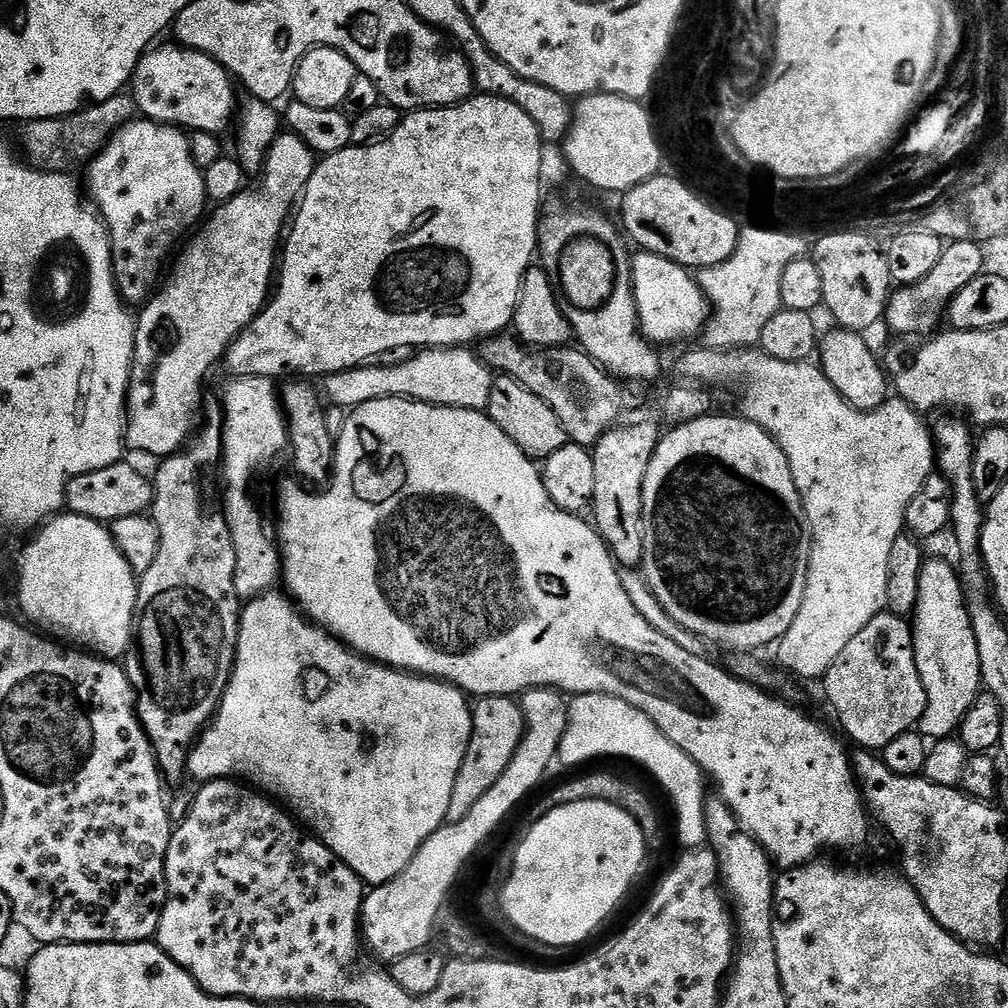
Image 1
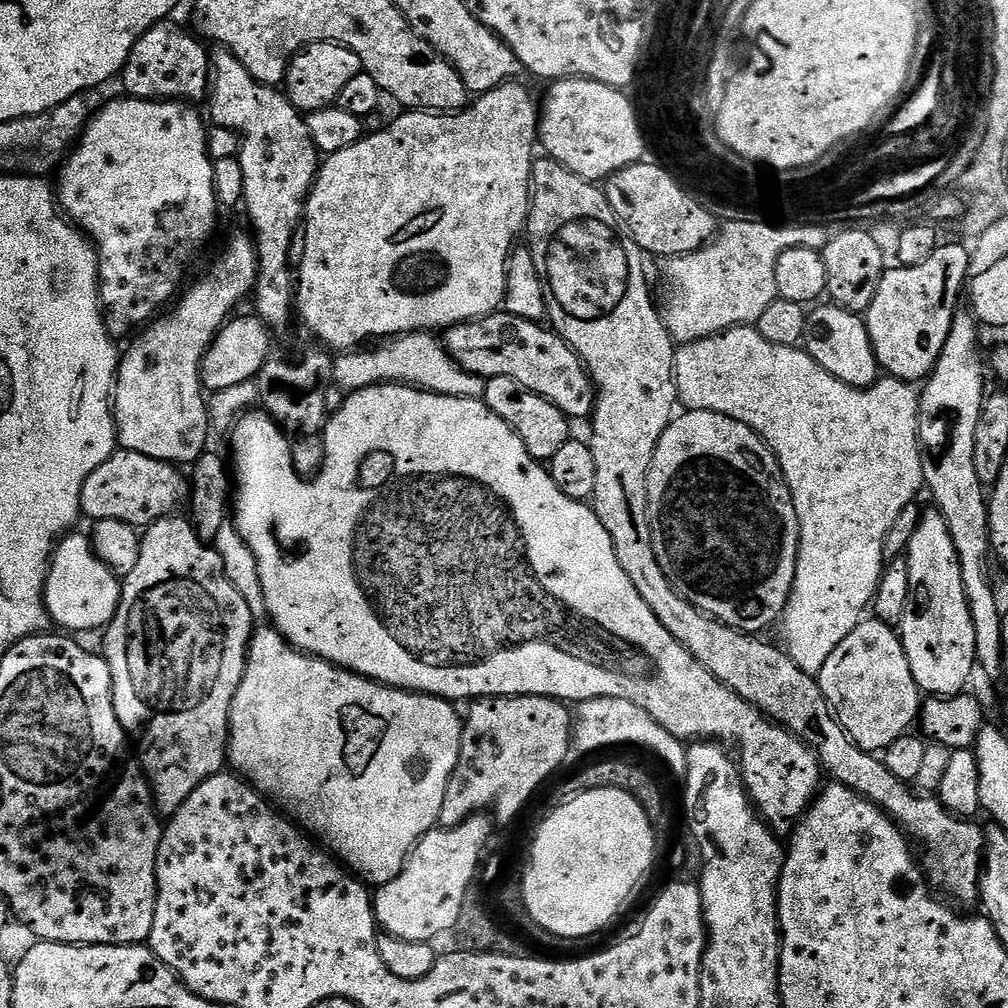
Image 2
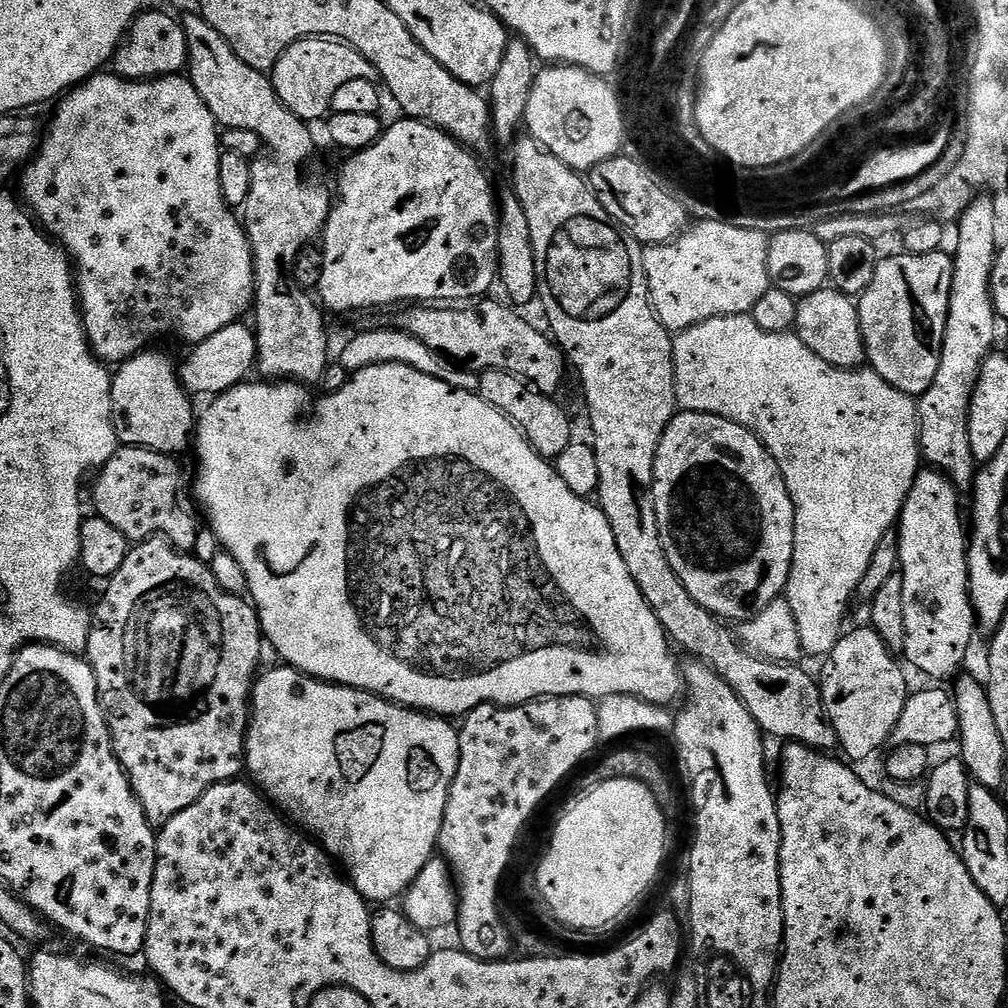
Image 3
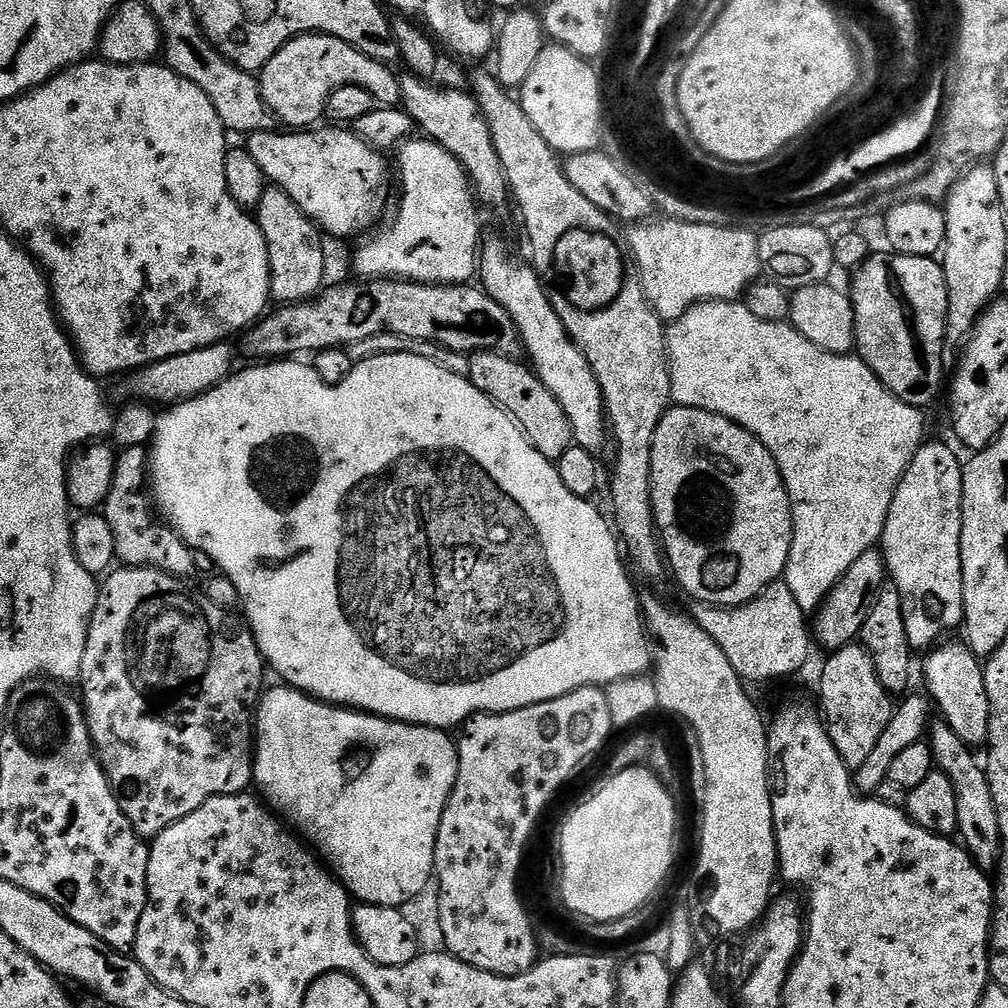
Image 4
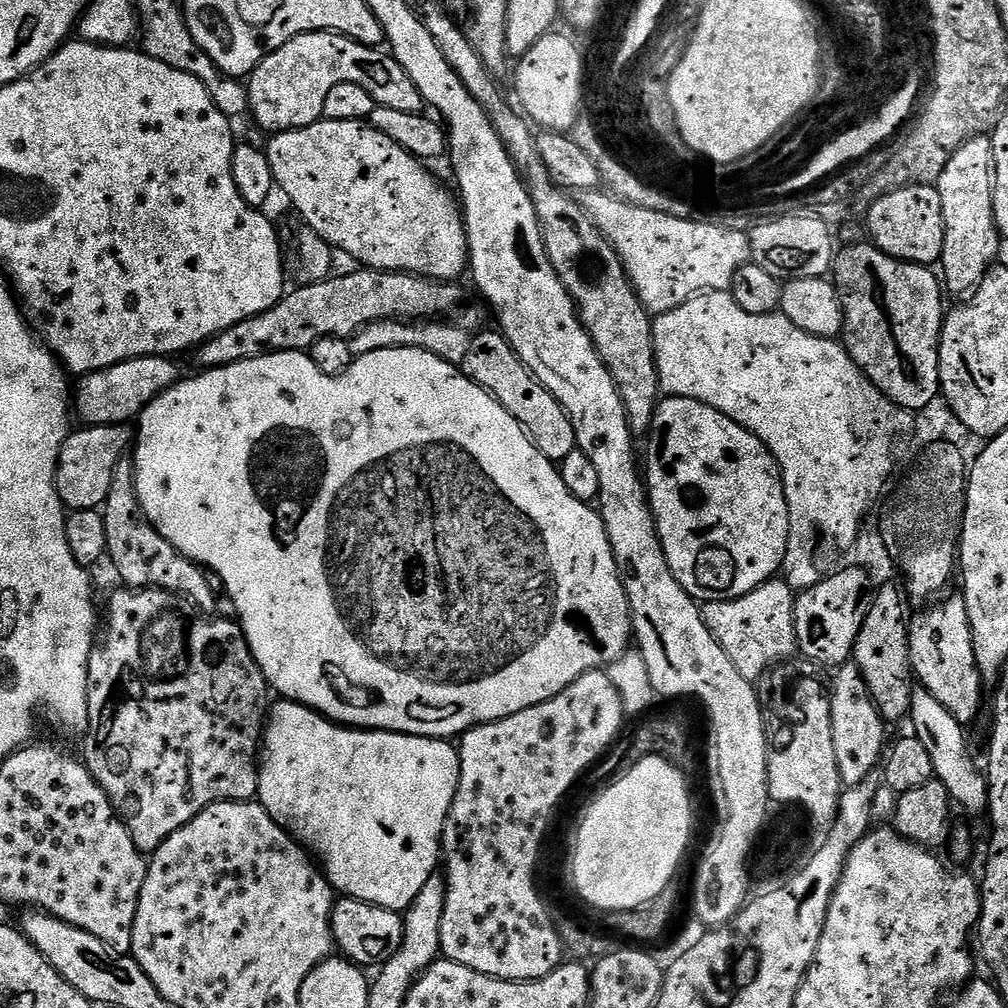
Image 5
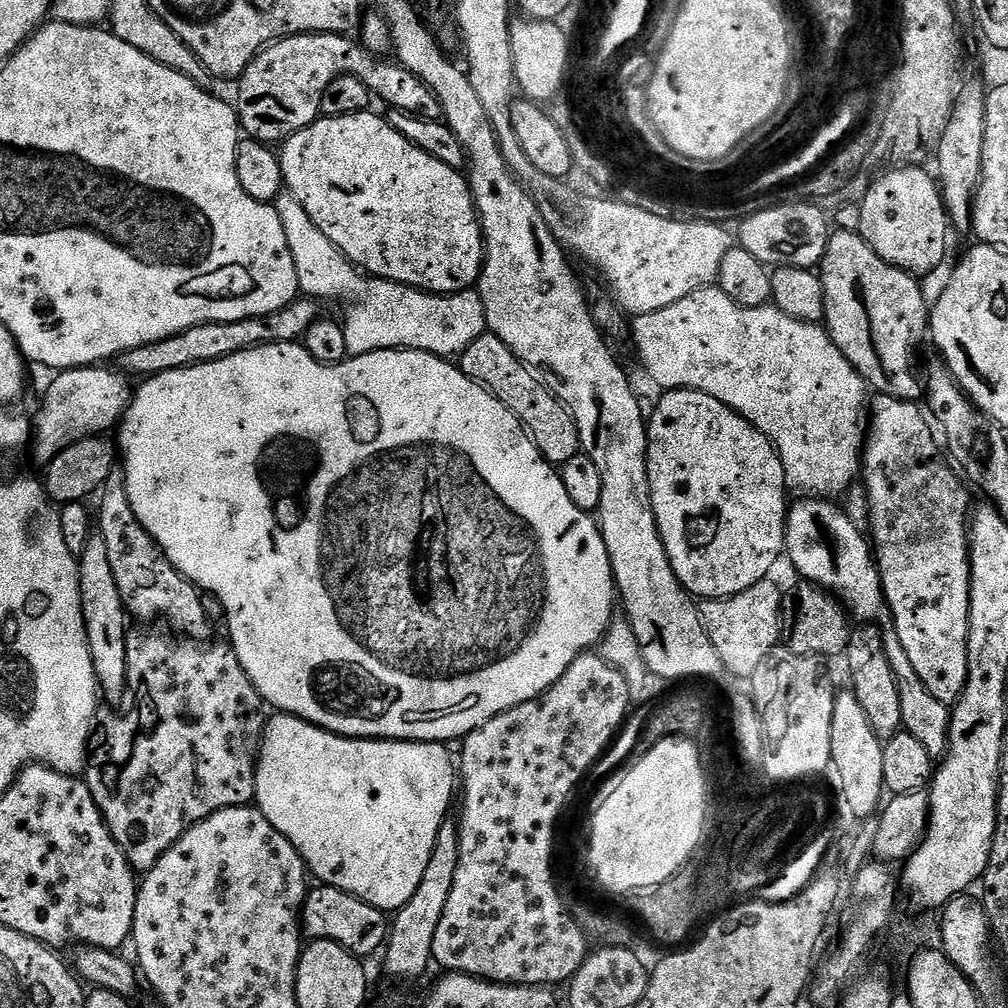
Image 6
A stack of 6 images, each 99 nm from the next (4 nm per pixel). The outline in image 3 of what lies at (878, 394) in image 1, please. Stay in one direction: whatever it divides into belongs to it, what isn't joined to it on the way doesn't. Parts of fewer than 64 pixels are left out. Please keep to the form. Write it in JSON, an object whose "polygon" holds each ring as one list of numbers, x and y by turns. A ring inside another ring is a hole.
{"polygon":[[831,286,819,288,799,301,794,331,818,358,822,358,822,362,830,362,830,366,856,370,865,363,859,307,853,297,837,292]]}

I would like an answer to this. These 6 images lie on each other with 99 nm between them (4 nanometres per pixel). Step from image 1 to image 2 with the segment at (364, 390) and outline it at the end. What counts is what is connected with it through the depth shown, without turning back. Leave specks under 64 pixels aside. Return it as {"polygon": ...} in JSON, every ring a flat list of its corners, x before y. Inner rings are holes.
{"polygon":[[431,331,409,332,381,343,384,344,381,348,345,351,332,361,333,381,348,394,375,384,406,384,425,392,434,392,437,396,457,396,467,400,483,397,485,381,456,364,443,343,432,336,435,335]]}

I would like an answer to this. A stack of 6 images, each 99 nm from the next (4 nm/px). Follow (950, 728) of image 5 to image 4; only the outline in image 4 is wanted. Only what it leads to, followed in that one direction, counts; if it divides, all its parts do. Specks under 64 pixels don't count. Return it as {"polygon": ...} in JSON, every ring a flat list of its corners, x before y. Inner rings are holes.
{"polygon":[[942,718,931,721,926,733,926,743,932,749,935,767,950,778,954,794,958,798,958,826,956,827,962,847,972,855,972,861,985,870,992,870,1000,862,1002,830,998,826,998,806,994,806,994,794,990,794,988,773,976,761,973,749]]}

